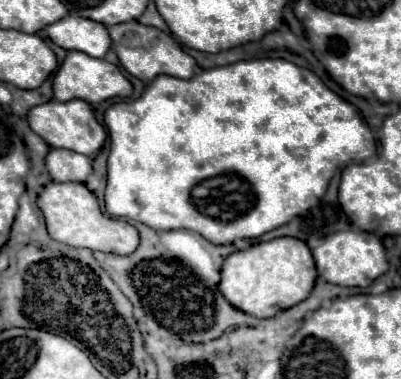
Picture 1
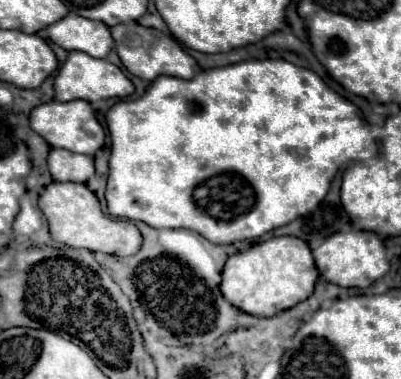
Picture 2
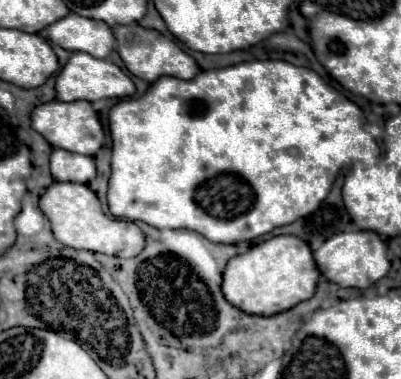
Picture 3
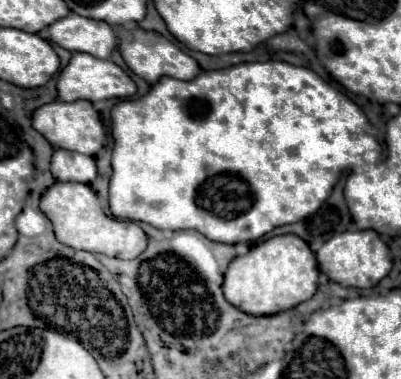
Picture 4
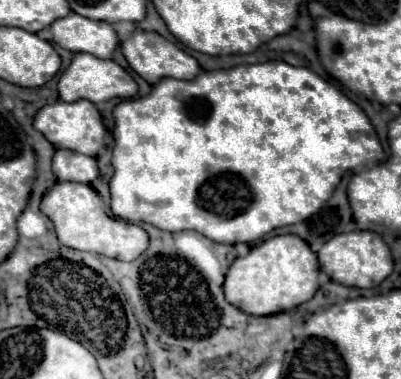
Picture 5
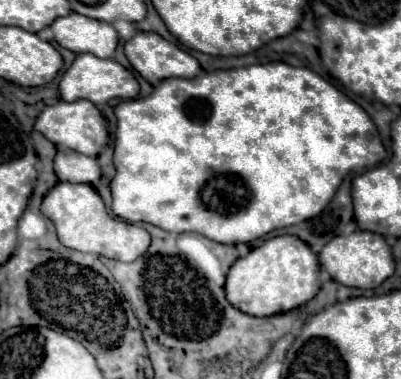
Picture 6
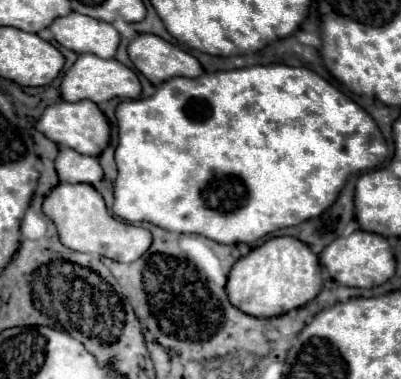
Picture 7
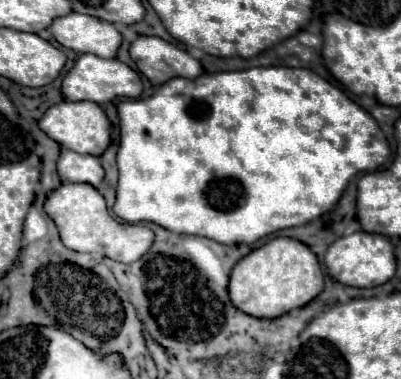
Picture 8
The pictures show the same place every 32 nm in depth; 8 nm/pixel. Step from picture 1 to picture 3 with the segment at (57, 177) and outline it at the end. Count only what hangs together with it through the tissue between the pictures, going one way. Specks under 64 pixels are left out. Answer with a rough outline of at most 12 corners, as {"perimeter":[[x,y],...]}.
{"perimeter":[[54,150],[50,172],[58,182],[88,184],[96,178],[90,156]]}

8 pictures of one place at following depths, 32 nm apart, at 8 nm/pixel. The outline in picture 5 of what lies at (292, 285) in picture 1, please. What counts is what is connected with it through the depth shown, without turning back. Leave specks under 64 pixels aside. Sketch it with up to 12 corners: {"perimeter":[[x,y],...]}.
{"perimeter":[[294,236],[236,258],[226,300],[252,316],[308,302],[318,260]]}

